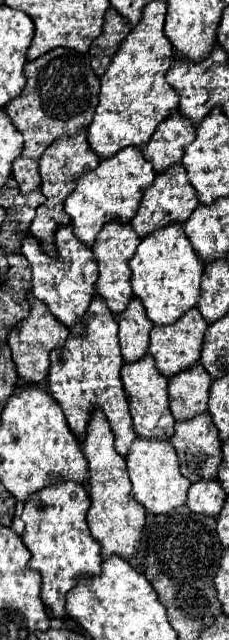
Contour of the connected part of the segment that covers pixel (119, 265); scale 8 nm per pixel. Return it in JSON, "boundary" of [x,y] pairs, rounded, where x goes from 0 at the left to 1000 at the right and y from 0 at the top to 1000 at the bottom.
{"boundary":[[[485,345],[459,350],[441,364],[424,367],[424,377],[406,383],[406,398],[424,405],[432,414],[432,436],[415,442],[424,461],[459,470],[459,477],[476,480],[476,486],[520,495],[520,489],[537,489],[537,483],[555,483],[563,470],[581,467],[581,455],[572,455],[572,420],[555,414],[555,408],[581,402],[598,383],[607,383],[607,367],[572,358],[572,352],[546,352],[520,345]]]}

